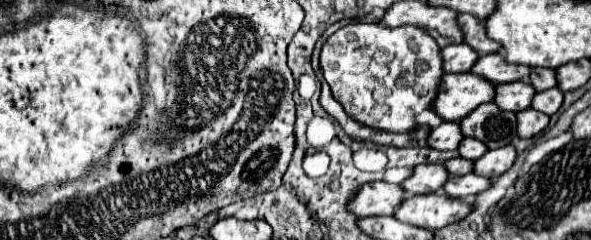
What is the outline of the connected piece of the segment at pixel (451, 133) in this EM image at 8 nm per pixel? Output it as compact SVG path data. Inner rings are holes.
M442 122L438 128L434 128L430 132L428 146L436 148L436 150L456 150L462 138L464 136L462 136L462 132L458 134L456 122Z

